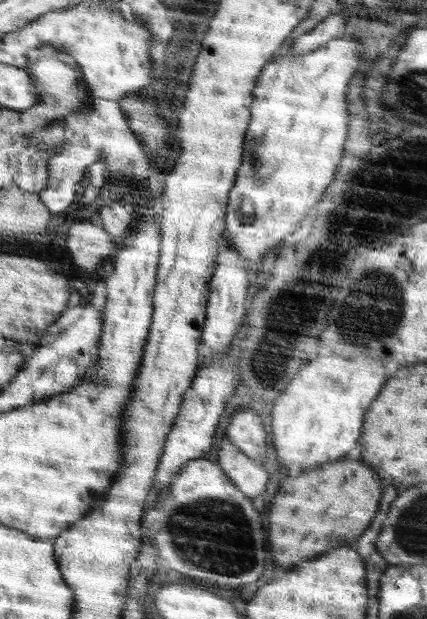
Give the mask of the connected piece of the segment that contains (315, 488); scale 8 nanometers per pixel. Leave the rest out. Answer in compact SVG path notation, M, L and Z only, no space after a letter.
M357 459L327 461L319 469L301 471L283 477L283 485L271 499L267 515L269 545L273 547L273 563L279 569L291 569L331 549L355 543L367 531L379 509L381 481Z

